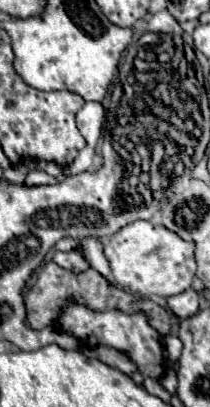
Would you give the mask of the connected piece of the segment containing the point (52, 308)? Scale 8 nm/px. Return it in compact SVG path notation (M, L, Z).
M47 262L47 266L39 272L39 278L37 278L35 286L25 292L25 306L27 306L29 326L35 328L35 330L51 326L61 316L61 312L69 306L69 302L85 304L87 308L91 308L95 312L105 312L105 310L121 310L121 312L129 312L129 314L145 312L147 318L149 318L149 324L161 336L167 336L169 328L171 328L169 326L169 312L163 306L159 306L157 302L153 302L149 298L139 298L139 296L111 284L95 268L87 268L85 272L73 272L73 270L65 270L65 268L57 266L55 262Z

